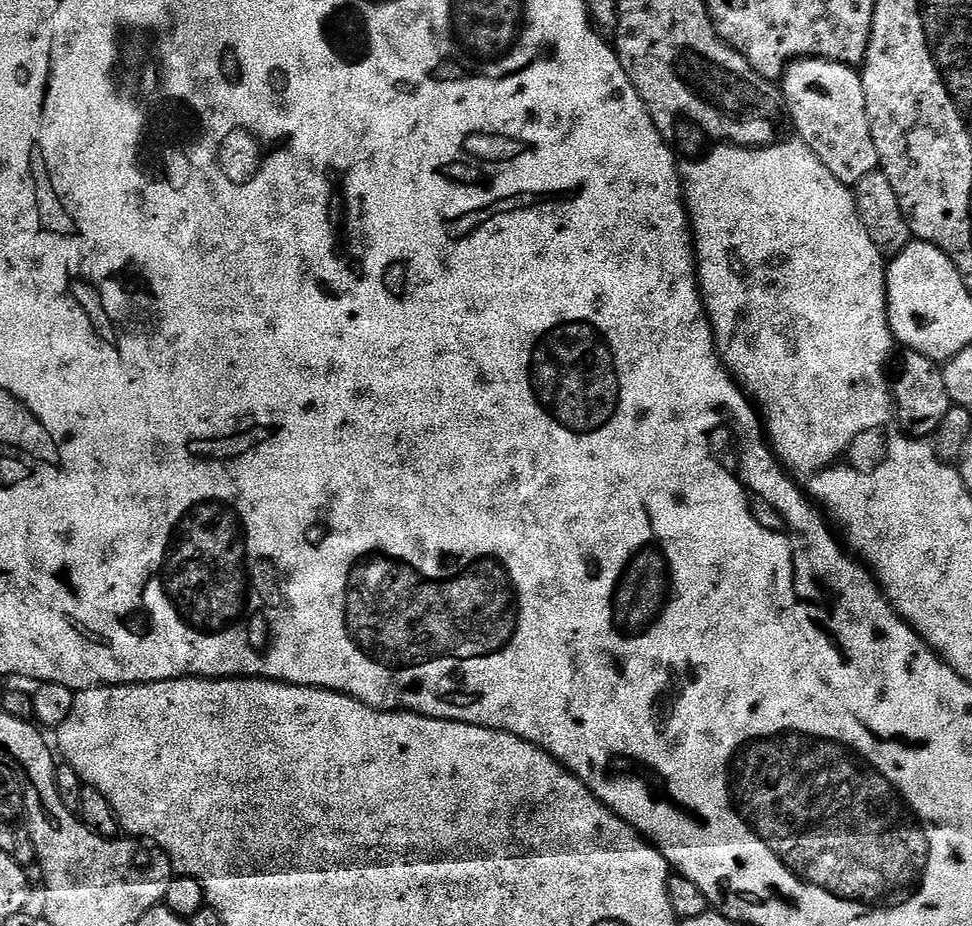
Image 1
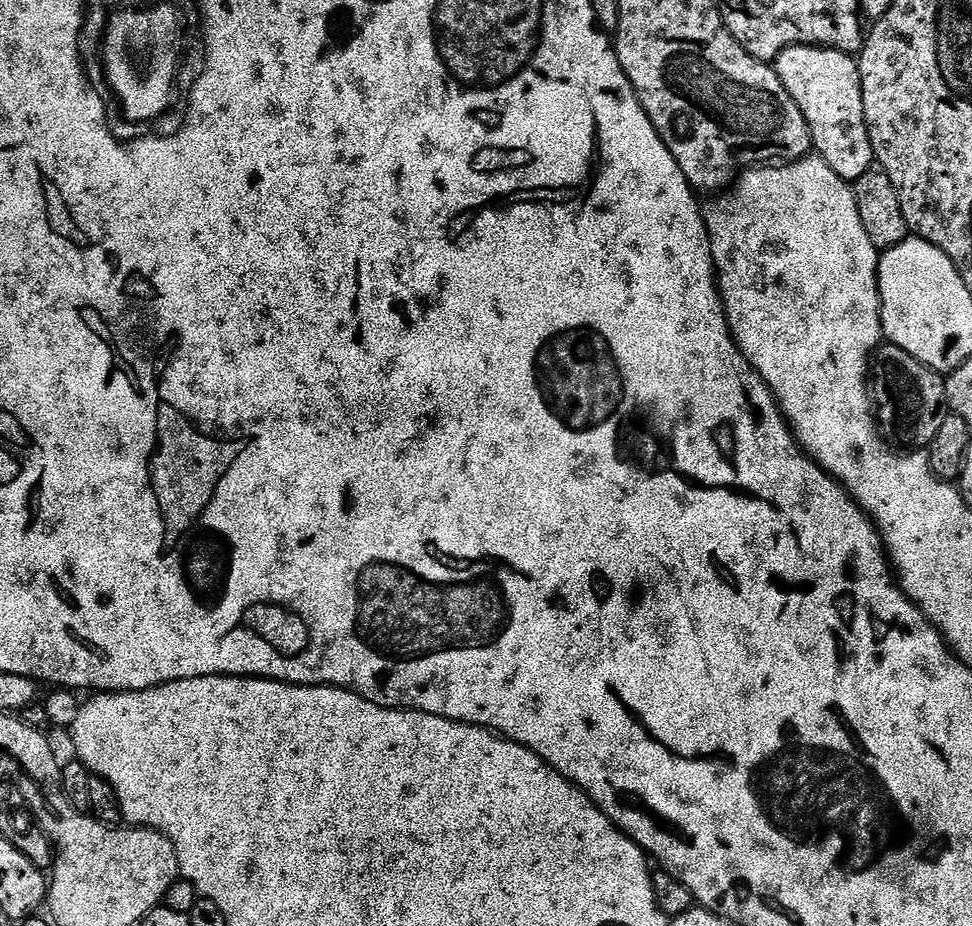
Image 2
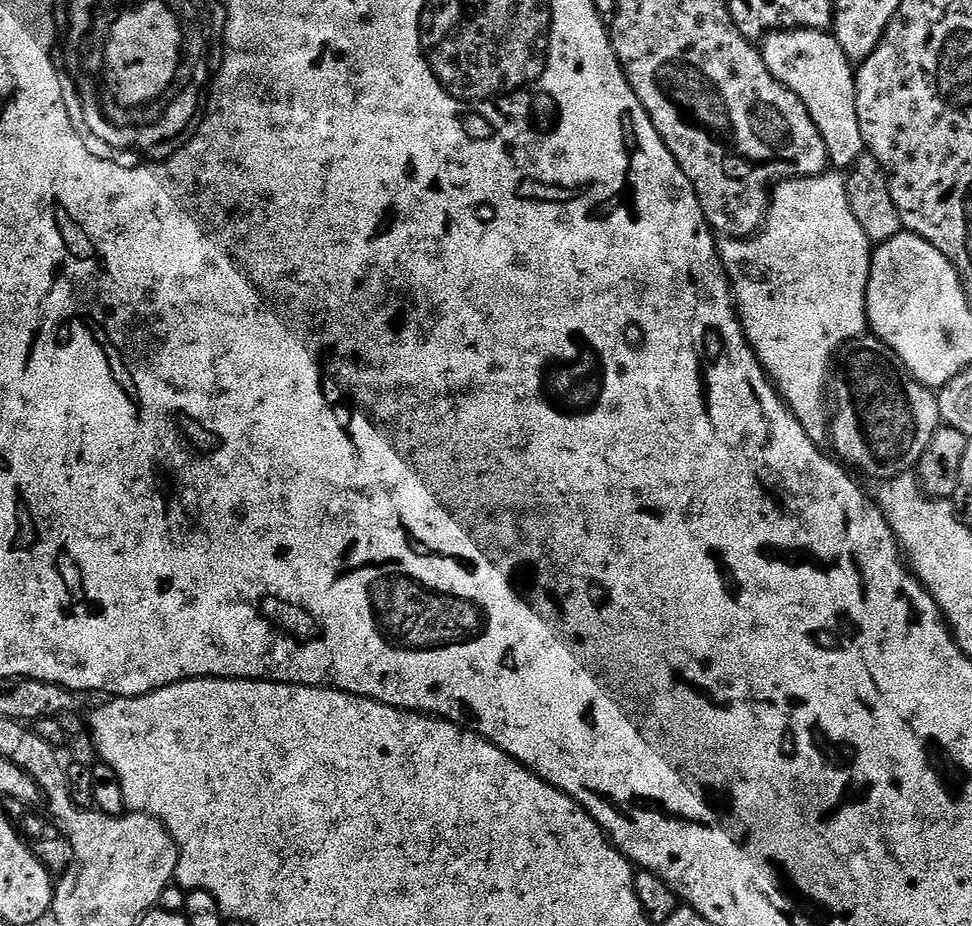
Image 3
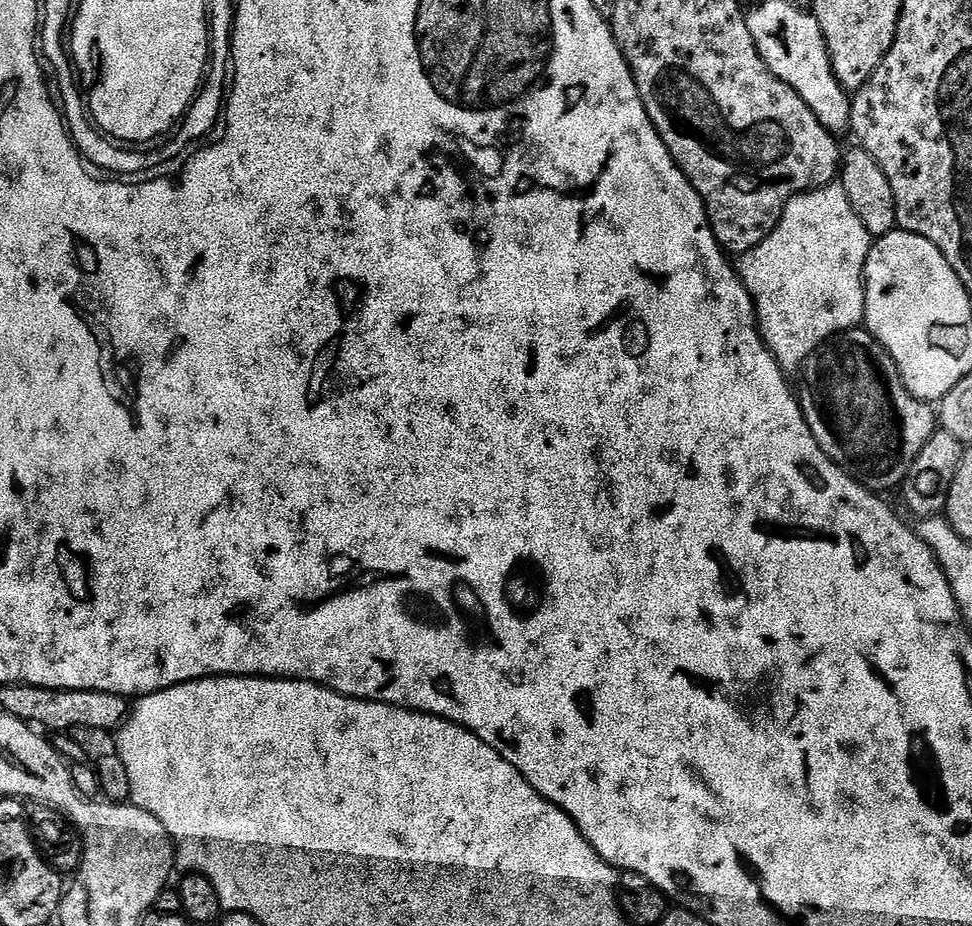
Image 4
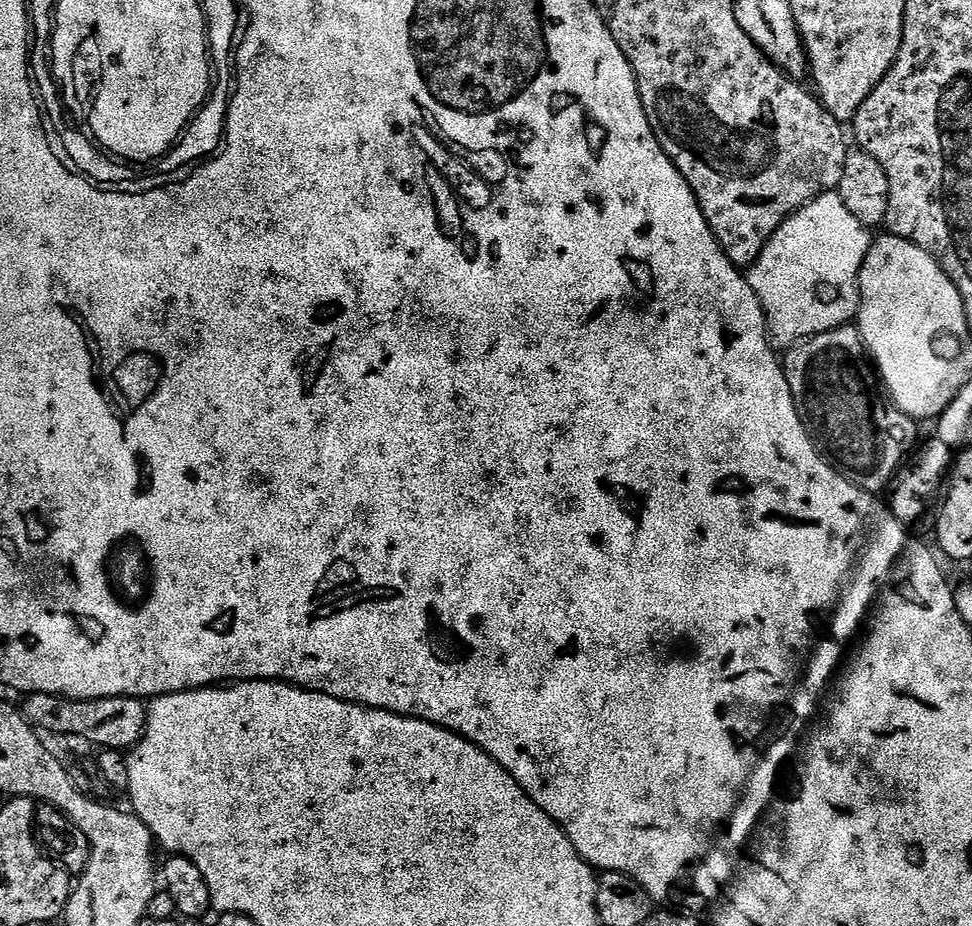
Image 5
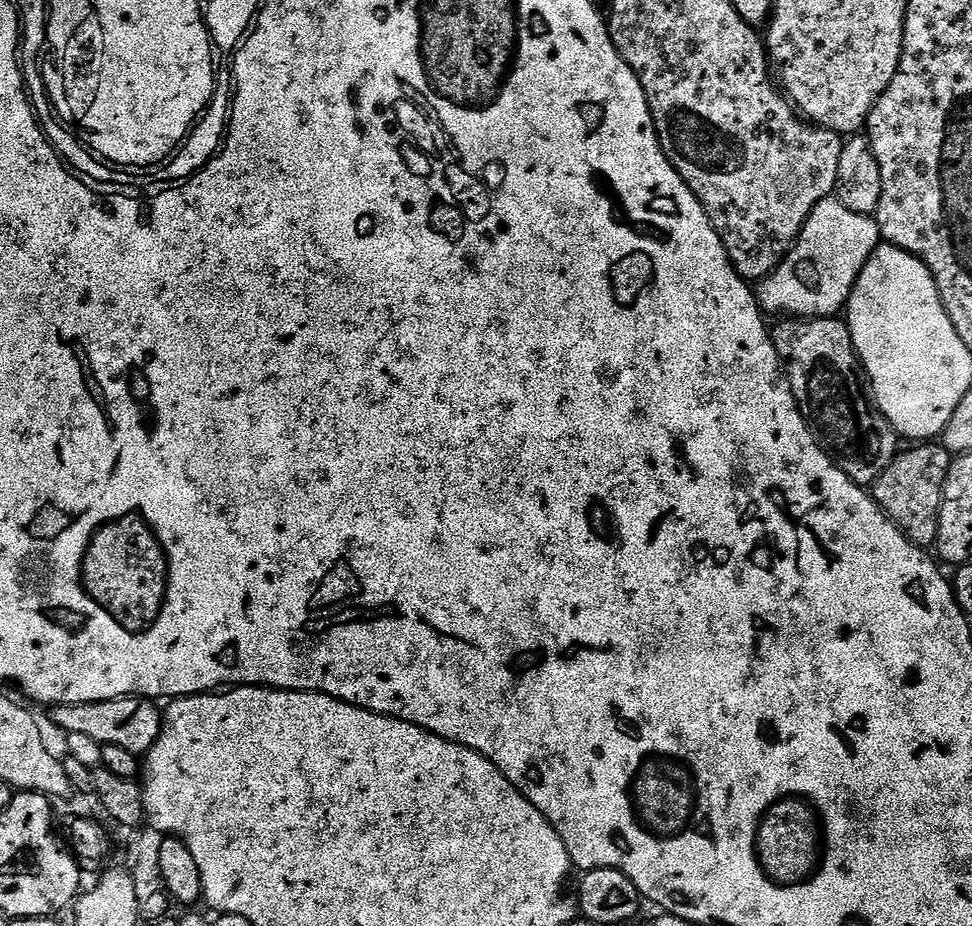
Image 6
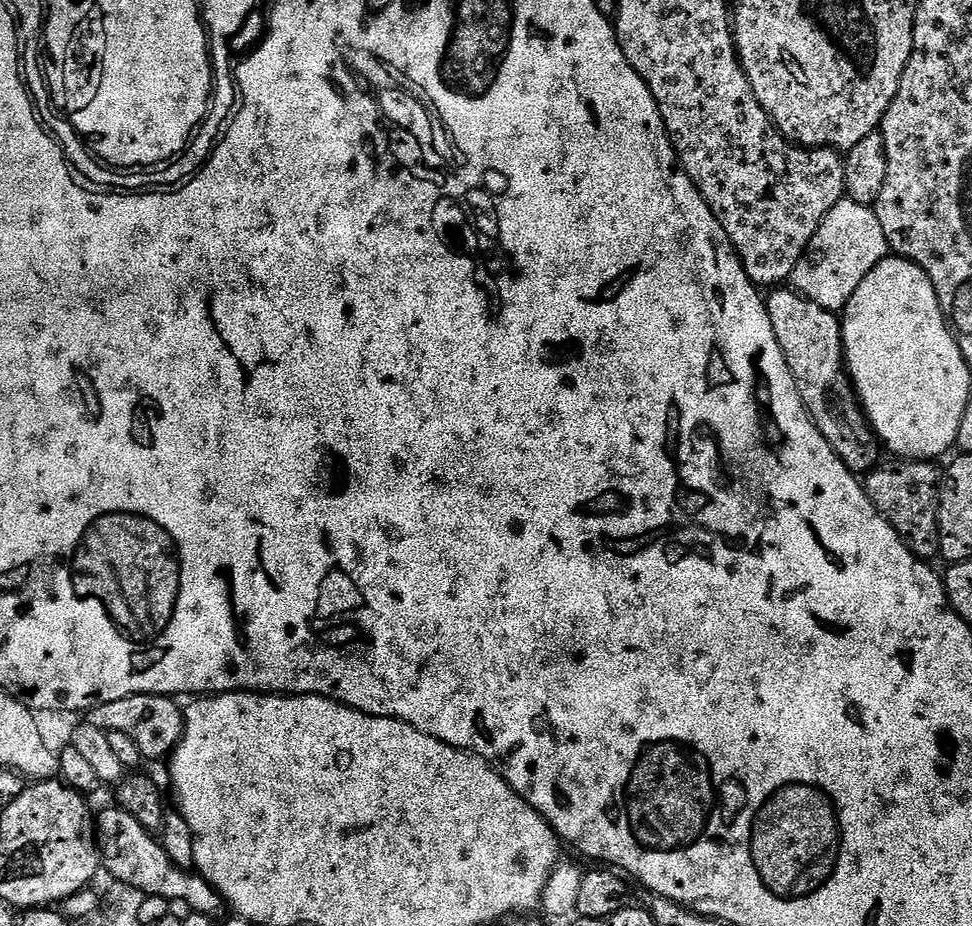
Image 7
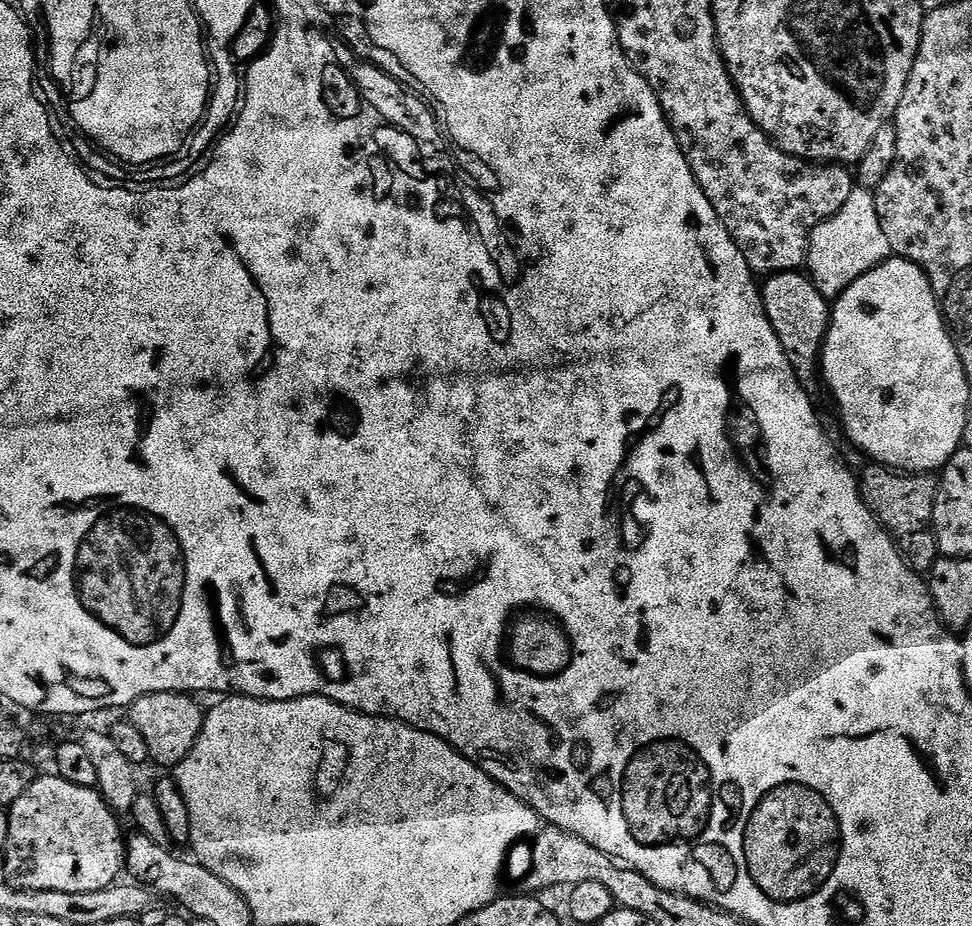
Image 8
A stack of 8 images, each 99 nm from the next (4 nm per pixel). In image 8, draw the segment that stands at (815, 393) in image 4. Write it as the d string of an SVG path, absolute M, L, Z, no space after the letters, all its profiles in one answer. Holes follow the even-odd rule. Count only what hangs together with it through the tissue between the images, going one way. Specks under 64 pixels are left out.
M803 271L778 272L763 281L762 295L764 309L770 318L770 326L774 326L774 334L778 334L778 342L782 342L782 350L790 362L796 377L805 388L815 389L818 384L818 365L820 349L824 335L828 332L830 319L829 297L821 294L816 284Z

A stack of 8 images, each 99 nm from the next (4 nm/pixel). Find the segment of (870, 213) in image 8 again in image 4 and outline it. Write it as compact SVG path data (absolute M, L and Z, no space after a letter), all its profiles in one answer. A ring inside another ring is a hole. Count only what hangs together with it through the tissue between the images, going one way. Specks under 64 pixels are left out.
M829 182L825 188L815 188L813 192L805 191L801 196L795 196L784 208L776 229L762 243L754 246L754 250L745 252L739 257L740 280L744 284L744 289L750 294L753 308L756 309L756 323L760 329L760 337L764 339L764 345L769 348L785 373L792 374L799 370L804 364L804 359L815 352L818 345L825 344L832 336L837 336L840 332L848 332L851 328L858 328L864 324L864 267L873 243L874 238L866 230L866 226L858 222L858 214L854 214L850 206L850 198L846 198L846 190L838 182Z

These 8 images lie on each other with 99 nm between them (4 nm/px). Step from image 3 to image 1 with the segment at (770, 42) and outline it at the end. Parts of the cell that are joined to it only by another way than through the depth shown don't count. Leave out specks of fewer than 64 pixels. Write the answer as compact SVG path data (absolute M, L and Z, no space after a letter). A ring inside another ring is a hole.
M796 60L789 64L782 77L782 91L787 119L796 127L795 135L803 140L814 154L838 178L838 182L854 186L866 178L866 174L880 168L878 149L874 147L874 138L870 134L870 118L866 114L866 94L862 90L860 72L855 67L839 64L833 60Z

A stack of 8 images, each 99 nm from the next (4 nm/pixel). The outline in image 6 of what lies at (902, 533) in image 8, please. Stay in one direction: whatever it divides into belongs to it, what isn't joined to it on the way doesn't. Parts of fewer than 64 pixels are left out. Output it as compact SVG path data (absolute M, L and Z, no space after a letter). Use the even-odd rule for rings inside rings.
M920 442L909 448L912 449L901 451L892 459L890 466L886 466L884 473L871 485L870 495L876 505L903 530L904 537L911 544L928 550L938 538L940 507L954 456L940 442Z

